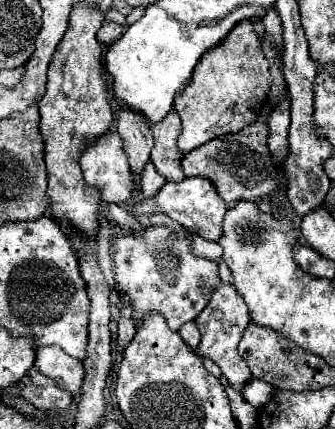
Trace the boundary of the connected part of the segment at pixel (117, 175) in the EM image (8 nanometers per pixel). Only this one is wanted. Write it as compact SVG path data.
M117 131L105 133L105 137L99 137L97 143L93 143L79 159L79 165L83 169L85 181L97 189L101 189L101 199L107 203L125 203L131 199L131 193L135 189L135 177L131 173L131 167L127 163L127 155L121 147L121 137Z

